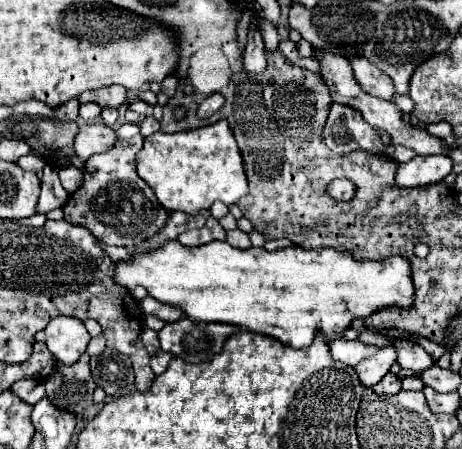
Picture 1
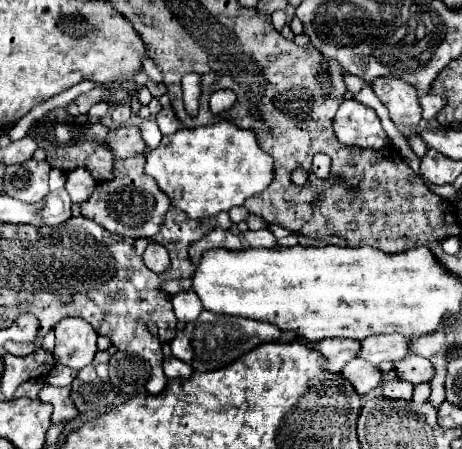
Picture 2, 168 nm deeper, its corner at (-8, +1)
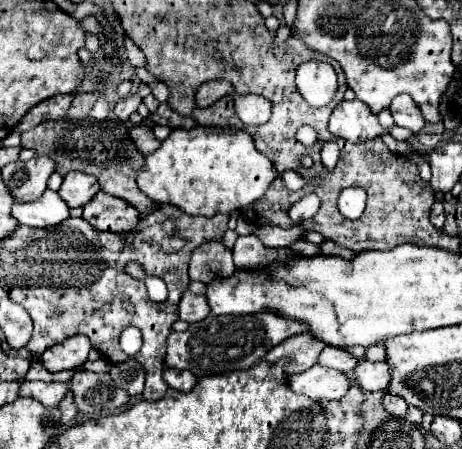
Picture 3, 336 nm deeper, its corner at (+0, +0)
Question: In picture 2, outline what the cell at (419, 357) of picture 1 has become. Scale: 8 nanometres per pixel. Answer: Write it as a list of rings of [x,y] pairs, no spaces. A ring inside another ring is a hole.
[[[380,334],[380,336],[368,336],[362,340],[360,358],[368,360],[370,364],[380,364],[382,360],[398,362],[406,358],[410,352],[410,340],[402,334]]]

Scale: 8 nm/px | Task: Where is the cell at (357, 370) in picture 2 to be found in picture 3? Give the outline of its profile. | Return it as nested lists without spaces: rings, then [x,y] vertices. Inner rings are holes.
[[[320,365],[296,375],[288,375],[286,383],[294,393],[316,401],[340,399],[350,389],[350,381],[344,373],[336,373],[334,369],[324,369]]]

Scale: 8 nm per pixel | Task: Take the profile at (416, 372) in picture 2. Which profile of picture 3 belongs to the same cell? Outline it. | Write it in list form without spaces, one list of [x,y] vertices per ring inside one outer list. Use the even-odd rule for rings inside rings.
[[[360,361],[352,371],[352,379],[366,391],[382,391],[388,385],[388,365]]]

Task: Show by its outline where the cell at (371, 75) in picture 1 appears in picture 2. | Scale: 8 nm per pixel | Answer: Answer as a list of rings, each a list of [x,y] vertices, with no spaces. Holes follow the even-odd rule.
[[[376,78],[370,82],[374,94],[390,110],[394,124],[418,124],[422,120],[422,110],[418,106],[416,90],[400,78]]]

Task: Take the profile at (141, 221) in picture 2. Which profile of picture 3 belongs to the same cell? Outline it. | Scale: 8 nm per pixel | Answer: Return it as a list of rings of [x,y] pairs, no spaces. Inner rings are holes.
[[[100,191],[88,205],[84,205],[82,217],[98,231],[128,233],[136,227],[140,213],[136,213],[136,209],[132,209],[132,205],[128,205],[124,199]]]

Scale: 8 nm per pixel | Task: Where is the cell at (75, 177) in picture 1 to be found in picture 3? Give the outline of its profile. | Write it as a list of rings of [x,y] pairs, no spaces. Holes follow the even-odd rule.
[[[72,171],[72,173],[64,175],[64,183],[62,183],[58,193],[66,201],[68,207],[82,207],[98,191],[100,191],[100,185],[98,185],[96,177],[80,173],[80,171]]]

